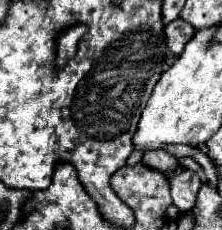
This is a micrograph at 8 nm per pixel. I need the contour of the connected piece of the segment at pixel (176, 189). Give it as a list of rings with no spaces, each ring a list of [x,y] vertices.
[[[188,169],[182,175],[170,177],[172,199],[174,199],[174,205],[180,209],[180,213],[188,213],[194,209],[200,185],[202,185],[200,177]]]

